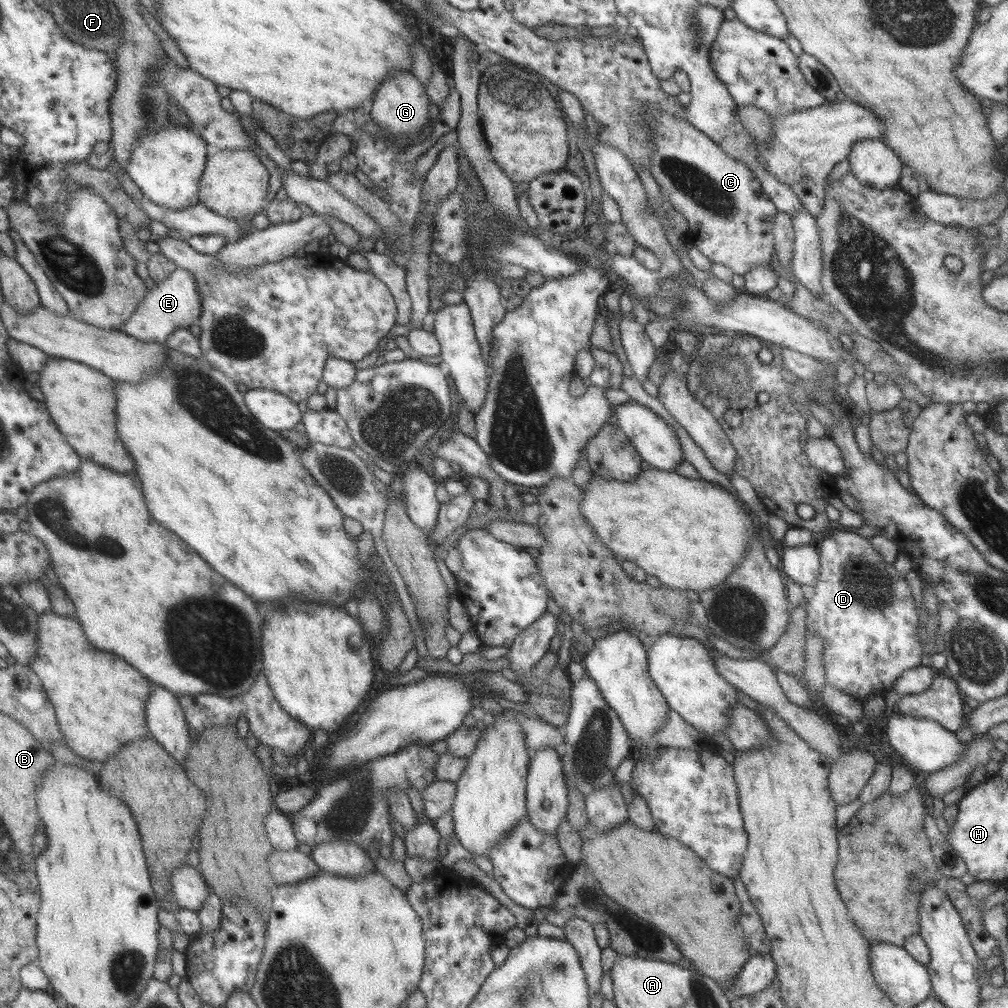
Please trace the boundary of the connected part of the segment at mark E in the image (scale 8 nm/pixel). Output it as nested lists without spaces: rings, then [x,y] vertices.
[[[176,268],[165,280],[155,282],[153,286],[146,289],[145,296],[136,306],[136,311],[132,312],[118,330],[137,340],[163,343],[177,329],[187,329],[198,320],[199,311],[200,304],[198,304],[198,294],[192,273]]]

